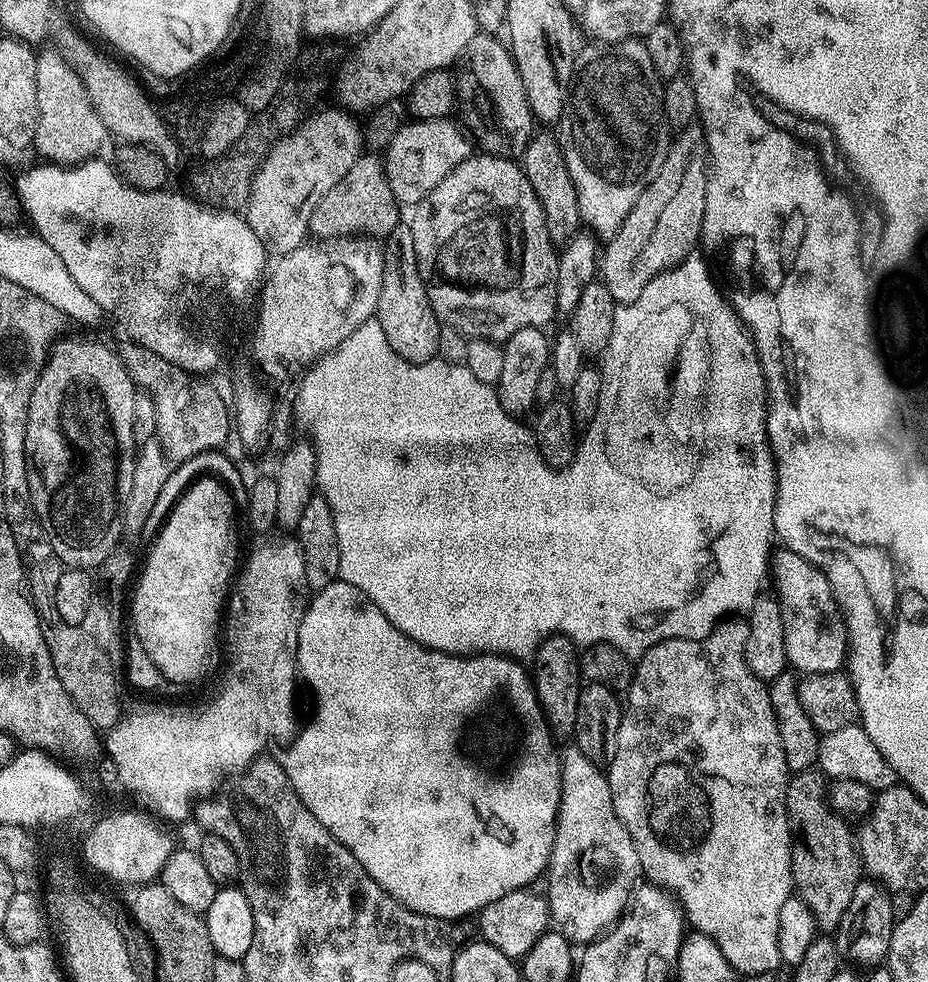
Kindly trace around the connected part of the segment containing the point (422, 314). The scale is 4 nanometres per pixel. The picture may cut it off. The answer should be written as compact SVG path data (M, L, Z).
M404 222L398 223L383 241L384 269L374 320L375 323L380 323L380 332L385 340L383 343L391 352L406 358L411 364L425 364L438 353L442 325L428 301L420 271L416 266L413 246L411 227Z

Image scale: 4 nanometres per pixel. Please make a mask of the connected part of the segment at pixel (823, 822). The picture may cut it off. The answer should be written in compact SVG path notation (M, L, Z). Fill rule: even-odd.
M809 770L795 773L789 779L786 792L788 821L792 824L792 883L798 896L804 900L816 920L821 933L832 934L840 927L840 919L846 912L855 887L862 879L860 851L856 848L853 829L848 829L849 821L828 807L826 780L819 771Z

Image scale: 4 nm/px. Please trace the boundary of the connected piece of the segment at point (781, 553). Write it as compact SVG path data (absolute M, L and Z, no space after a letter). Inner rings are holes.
M777 547L770 557L770 584L773 584L775 595L780 602L780 613L782 614L782 626L784 627L784 645L786 646L786 658L789 665L800 674L826 674L827 672L839 672L845 667L848 658L848 627L844 624L844 617L840 614L840 607L836 604L836 599L832 593L828 579L824 577L824 572L820 568L815 568L806 558L794 554L789 548Z

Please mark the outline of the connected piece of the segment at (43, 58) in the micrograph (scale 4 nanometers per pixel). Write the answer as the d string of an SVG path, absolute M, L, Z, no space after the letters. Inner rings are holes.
M45 47L36 52L36 129L32 142L37 157L71 166L89 160L104 144L106 129L102 118L92 109L84 83L63 51Z

